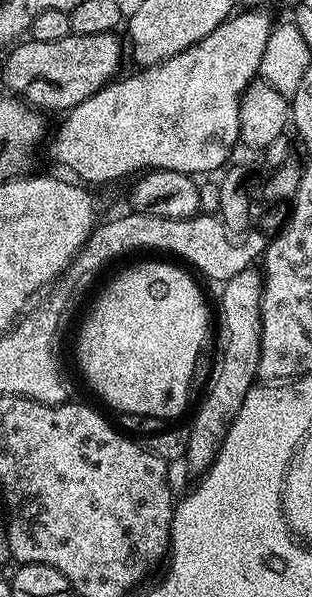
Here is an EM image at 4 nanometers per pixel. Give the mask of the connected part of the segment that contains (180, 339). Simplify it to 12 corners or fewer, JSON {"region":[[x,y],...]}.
{"region":[[185,267],[99,294],[74,352],[115,413],[180,415],[212,332]]}

